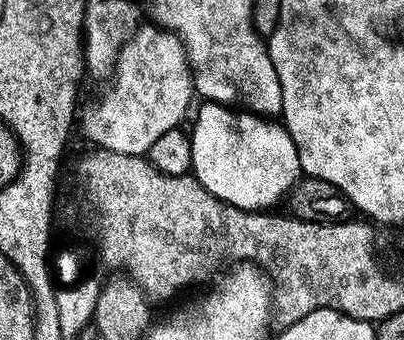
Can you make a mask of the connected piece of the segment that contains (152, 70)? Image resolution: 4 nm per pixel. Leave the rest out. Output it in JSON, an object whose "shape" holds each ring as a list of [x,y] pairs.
{"shape":[[[154,24],[140,25],[139,29],[127,39],[127,43],[119,49],[115,57],[115,69],[110,79],[111,91],[88,112],[82,115],[81,126],[87,129],[88,138],[96,147],[111,150],[114,154],[146,155],[154,142],[169,129],[177,129],[184,125],[183,117],[192,109],[191,98],[195,94],[195,84],[191,66],[187,63],[187,53],[183,41]]]}

